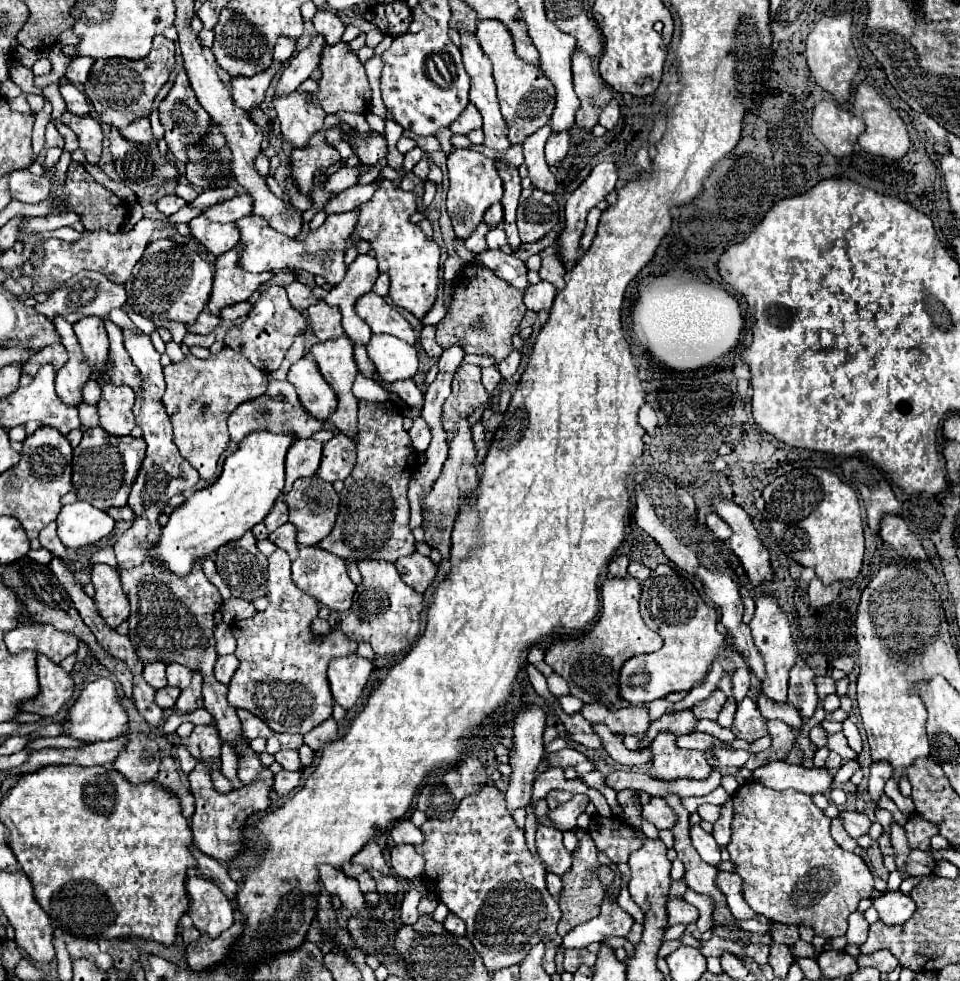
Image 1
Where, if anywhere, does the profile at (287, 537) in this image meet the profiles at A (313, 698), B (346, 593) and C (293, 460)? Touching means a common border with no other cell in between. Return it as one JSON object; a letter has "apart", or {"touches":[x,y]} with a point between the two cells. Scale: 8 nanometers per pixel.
{"A":{"touches":[286,553]},"B":{"touches":[297,553]},"C":"apart"}

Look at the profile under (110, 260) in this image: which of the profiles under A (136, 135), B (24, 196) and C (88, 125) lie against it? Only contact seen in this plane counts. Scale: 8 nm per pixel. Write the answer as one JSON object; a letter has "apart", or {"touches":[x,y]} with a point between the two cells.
{"A":"apart","B":"apart","C":"apart"}

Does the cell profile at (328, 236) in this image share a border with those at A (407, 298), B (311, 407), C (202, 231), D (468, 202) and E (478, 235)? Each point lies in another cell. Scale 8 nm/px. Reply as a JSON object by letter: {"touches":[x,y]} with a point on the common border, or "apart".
{"A":{"touches":[351,231]},"B":"apart","C":{"touches":[238,230]},"D":"apart","E":"apart"}

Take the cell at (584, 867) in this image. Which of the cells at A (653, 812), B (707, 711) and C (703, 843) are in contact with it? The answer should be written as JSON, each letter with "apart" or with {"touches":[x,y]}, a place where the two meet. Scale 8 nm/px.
{"A":"apart","B":"apart","C":"apart"}

